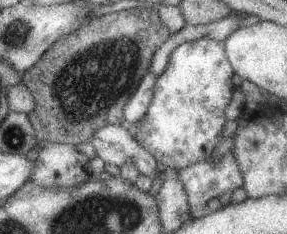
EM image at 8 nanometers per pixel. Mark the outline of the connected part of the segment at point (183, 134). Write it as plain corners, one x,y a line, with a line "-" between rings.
204,36
194,42
180,44
170,58
166,72
158,77
156,94
148,108
146,116
142,119
138,139
140,144
167,168
177,171
188,168
196,162
206,161
212,156
214,150
224,140
224,126
226,126
226,108
234,100
235,68
226,52
225,41
219,41
210,36

